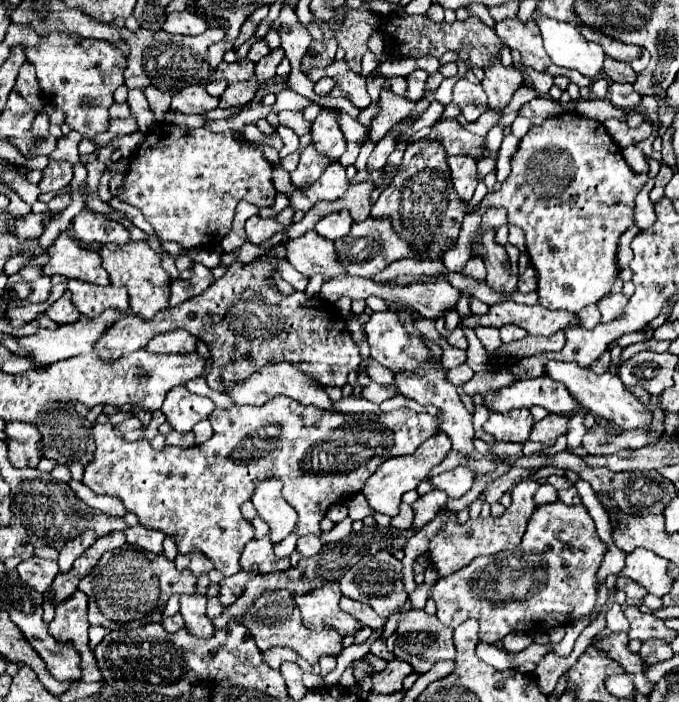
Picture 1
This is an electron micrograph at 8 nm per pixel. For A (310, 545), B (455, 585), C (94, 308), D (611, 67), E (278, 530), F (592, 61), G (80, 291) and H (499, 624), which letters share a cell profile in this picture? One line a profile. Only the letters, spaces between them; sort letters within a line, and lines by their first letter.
A
B H
C G
D
E
F

